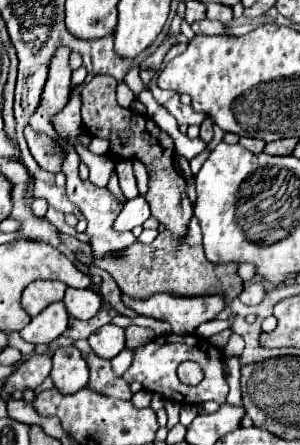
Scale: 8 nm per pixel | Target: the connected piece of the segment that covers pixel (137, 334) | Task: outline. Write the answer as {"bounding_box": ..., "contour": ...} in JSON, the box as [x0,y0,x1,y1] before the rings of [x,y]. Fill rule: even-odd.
{"bounding_box":[126,326,156,348],"contour":[[[128,326],[126,328],[126,348],[136,348],[144,346],[144,342],[152,342],[156,338],[154,330],[150,328],[140,328],[140,326]]]}

